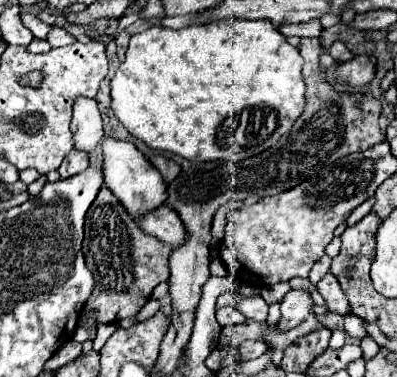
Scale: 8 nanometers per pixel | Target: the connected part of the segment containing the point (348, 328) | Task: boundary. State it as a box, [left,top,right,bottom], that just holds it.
[343,314,369,340]

